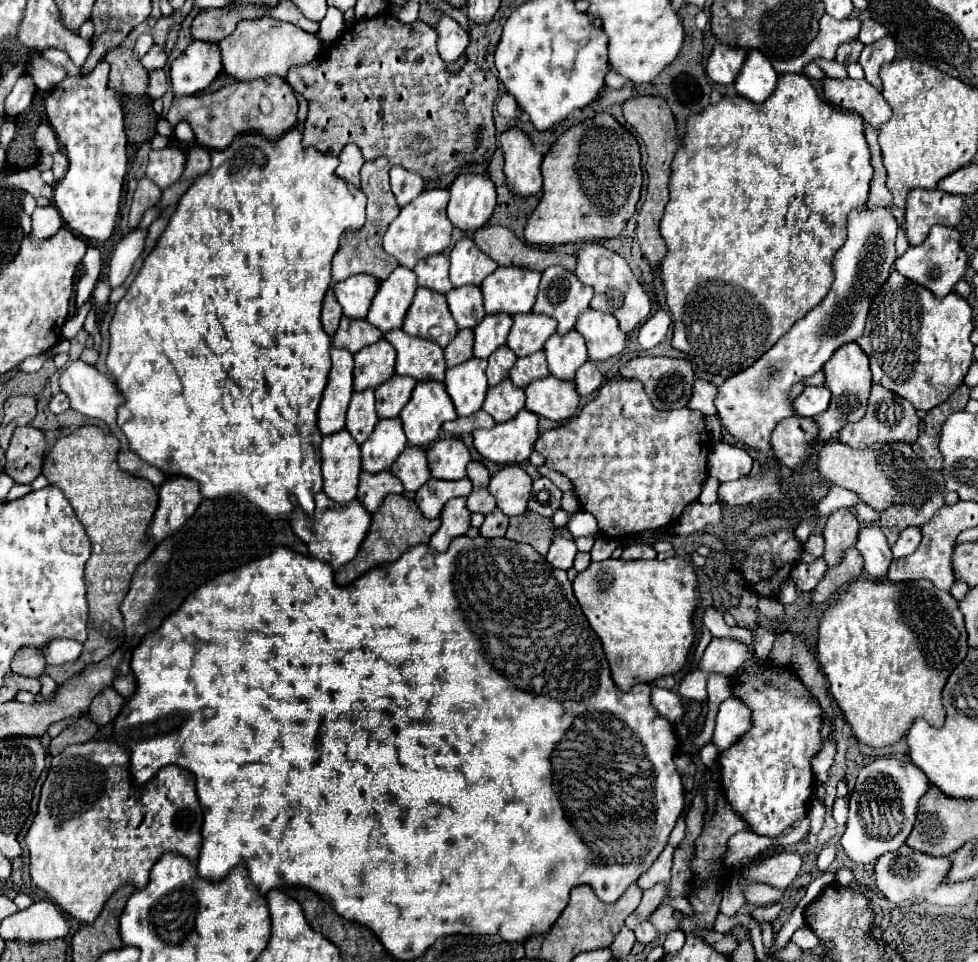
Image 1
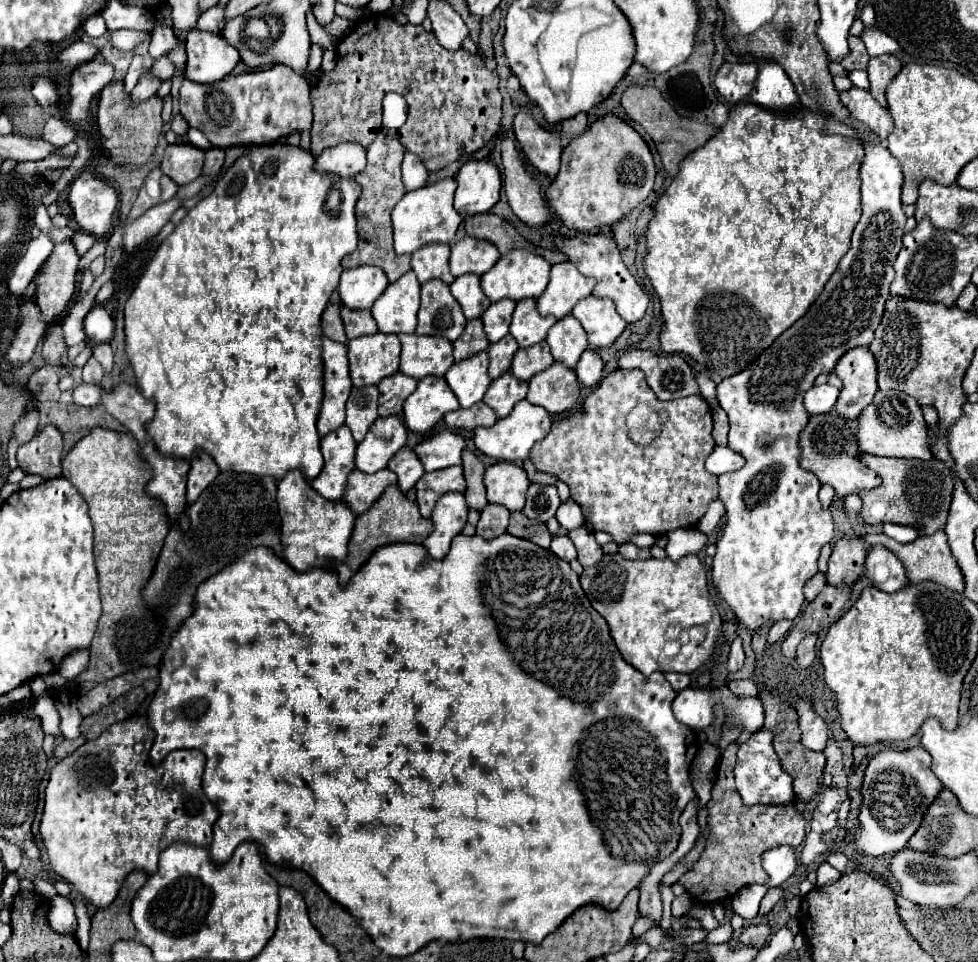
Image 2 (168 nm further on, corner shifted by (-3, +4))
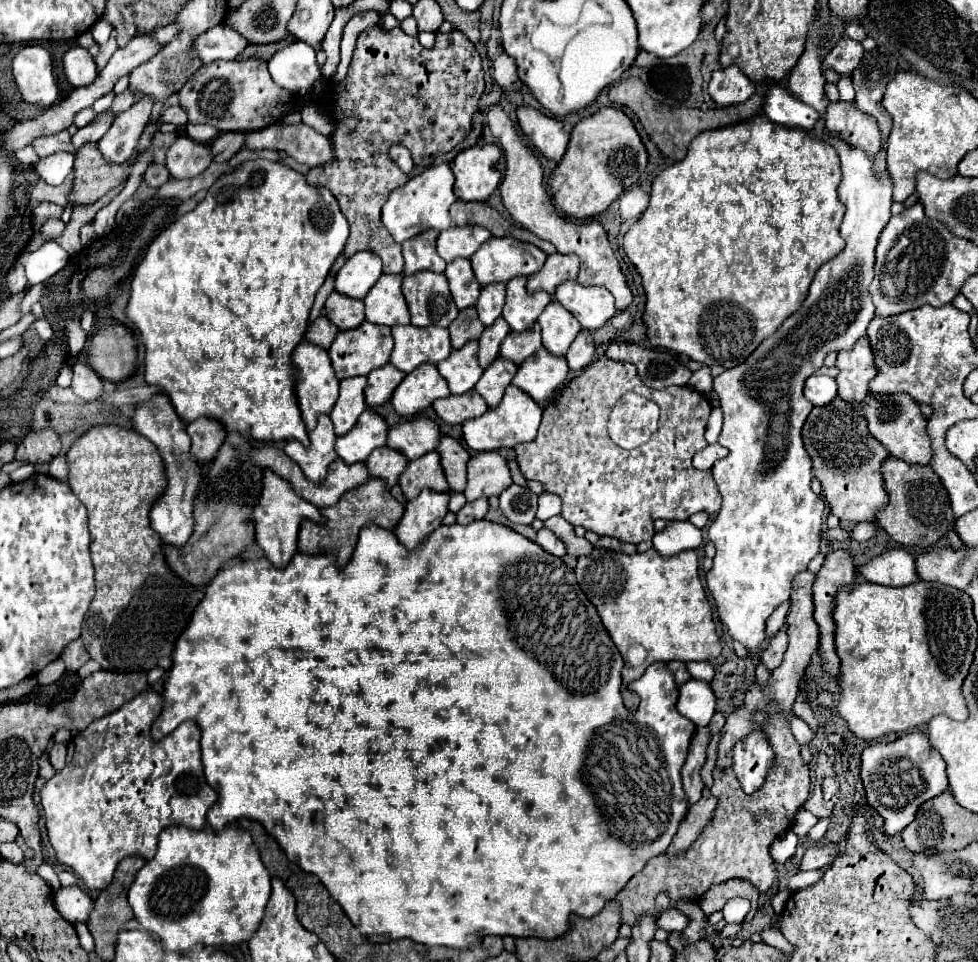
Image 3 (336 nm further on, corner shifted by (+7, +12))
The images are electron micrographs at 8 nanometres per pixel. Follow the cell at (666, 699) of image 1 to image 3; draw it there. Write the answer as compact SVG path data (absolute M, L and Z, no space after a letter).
M688 680L680 686L678 698L678 712L692 720L696 726L708 726L714 714L716 696L708 682L702 680Z

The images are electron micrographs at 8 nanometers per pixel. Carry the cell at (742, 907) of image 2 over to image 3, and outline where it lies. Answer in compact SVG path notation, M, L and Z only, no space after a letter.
M734 898L724 906L724 922L734 924L734 922L744 922L746 914L750 912L750 902L744 898Z

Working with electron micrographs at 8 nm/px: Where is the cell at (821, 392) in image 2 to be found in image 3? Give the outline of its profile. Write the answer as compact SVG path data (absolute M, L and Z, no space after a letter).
M810 376L804 386L804 396L814 406L826 406L836 398L836 380L830 376Z

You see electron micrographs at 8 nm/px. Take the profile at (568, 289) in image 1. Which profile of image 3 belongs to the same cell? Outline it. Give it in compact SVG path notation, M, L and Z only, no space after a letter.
M550 254L546 264L542 266L542 270L538 270L536 274L532 274L528 278L528 284L526 288L530 292L536 292L536 290L546 290L550 294L554 294L556 286L564 280L574 280L578 276L578 266L580 266L580 260L578 256L574 254Z

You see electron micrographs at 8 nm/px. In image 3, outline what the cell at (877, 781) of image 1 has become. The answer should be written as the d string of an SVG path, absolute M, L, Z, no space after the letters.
M910 732L892 744L870 744L862 752L862 782L868 796L868 804L880 812L886 820L884 828L888 836L900 834L916 816L916 810L930 798L948 790L946 764L936 748L932 748L924 732Z

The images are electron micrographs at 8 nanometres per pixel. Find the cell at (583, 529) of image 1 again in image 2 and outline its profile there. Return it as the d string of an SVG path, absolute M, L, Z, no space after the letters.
M568 500L564 502L558 512L556 512L556 518L560 522L560 526L564 530L576 530L576 528L584 528L584 516L582 516L582 508L574 502L574 500Z

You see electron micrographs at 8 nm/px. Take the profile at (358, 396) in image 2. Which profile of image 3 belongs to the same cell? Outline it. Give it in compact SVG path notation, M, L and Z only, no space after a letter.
M366 376L340 380L340 396L330 412L336 436L346 434L356 424L358 416L366 410L364 386L366 386Z

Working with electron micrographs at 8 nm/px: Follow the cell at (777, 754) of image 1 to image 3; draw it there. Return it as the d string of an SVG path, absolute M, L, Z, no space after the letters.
M754 732L734 746L734 772L746 794L756 792L764 784L772 758L772 746L762 732Z

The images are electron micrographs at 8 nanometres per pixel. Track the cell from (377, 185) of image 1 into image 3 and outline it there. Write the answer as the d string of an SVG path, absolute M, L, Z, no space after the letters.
M382 152L378 156L370 156L362 162L334 158L326 166L312 168L306 174L306 182L310 186L324 186L336 196L340 210L350 224L350 238L348 238L346 248L344 248L346 258L354 256L360 250L370 250L370 252L376 252L382 258L384 274L400 274L402 272L402 264L404 264L402 248L384 230L384 224L380 220L380 210L386 204L390 192L408 182L408 176L398 166L394 166L394 162L390 162L386 152Z

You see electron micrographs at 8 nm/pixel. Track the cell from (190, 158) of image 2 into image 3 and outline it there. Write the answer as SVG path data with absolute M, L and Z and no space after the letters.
M180 136L168 148L166 168L174 178L194 178L210 166L212 158L214 154L208 144L194 142L188 136Z

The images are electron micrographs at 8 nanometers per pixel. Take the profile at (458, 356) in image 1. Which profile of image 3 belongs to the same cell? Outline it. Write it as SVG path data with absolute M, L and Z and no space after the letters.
M464 308L462 312L458 312L456 320L448 326L448 330L450 330L450 338L452 338L452 348L458 350L466 342L478 340L484 330L484 324L478 320L476 308Z

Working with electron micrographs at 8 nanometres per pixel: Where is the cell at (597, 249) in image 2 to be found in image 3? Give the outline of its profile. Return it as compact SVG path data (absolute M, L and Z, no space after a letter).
M496 104L490 108L488 124L506 158L506 174L504 174L500 192L502 192L502 202L504 202L506 210L512 214L512 218L518 220L530 232L534 232L538 238L552 242L560 254L576 254L580 258L578 282L582 286L604 286L616 298L618 310L628 308L628 304L632 302L632 292L626 284L626 278L620 270L620 264L614 256L614 250L608 242L608 236L606 236L606 230L602 228L602 224L600 222L574 224L574 222L566 220L564 216L560 216L558 208L554 206L550 194L544 188L544 170L542 170L538 156L518 134L512 118L504 112L502 106Z

